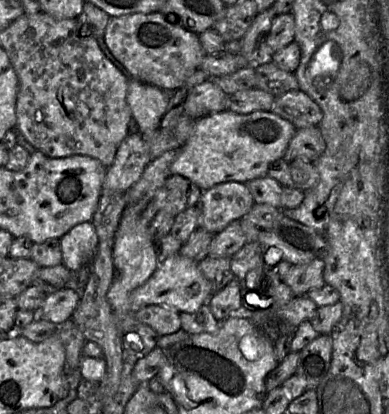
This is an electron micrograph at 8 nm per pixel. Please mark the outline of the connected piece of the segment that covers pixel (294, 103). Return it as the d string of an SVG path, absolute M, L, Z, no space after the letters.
M301 90L276 96L271 111L292 123L297 129L318 126L323 118L318 104Z

